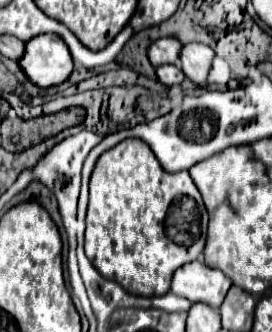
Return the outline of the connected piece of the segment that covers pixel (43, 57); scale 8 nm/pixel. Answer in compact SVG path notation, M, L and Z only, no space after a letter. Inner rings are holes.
M52 34L30 38L18 64L28 80L40 88L62 84L72 72L72 58L66 44Z

